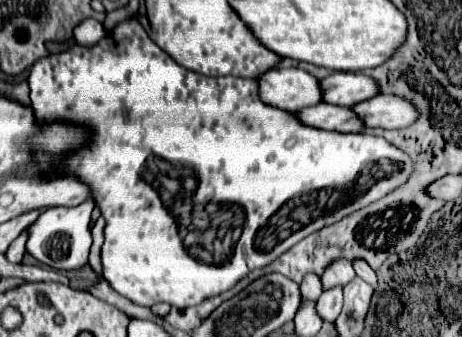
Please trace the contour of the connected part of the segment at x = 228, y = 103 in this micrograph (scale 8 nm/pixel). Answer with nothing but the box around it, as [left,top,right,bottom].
[29,18,413,308]

